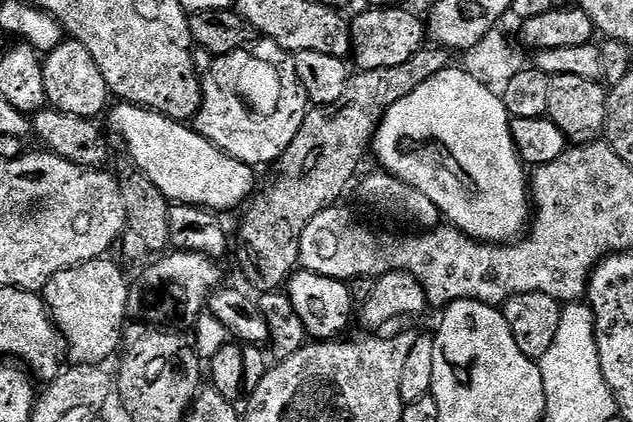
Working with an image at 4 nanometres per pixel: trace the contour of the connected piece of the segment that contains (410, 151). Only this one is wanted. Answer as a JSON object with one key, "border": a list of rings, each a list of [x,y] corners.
{"border":[[[450,66],[443,69],[439,74],[435,74],[435,78],[427,78],[427,82],[423,82],[423,86],[415,86],[415,90],[411,90],[411,94],[407,94],[407,98],[399,98],[399,102],[395,102],[389,107],[387,114],[381,120],[381,125],[377,127],[377,133],[373,136],[371,152],[372,155],[377,155],[377,160],[381,163],[378,165],[384,171],[388,172],[396,180],[403,181],[407,186],[419,190],[419,194],[431,198],[431,202],[435,202],[435,206],[440,210],[442,217],[452,227],[459,229],[466,236],[470,236],[472,240],[486,244],[512,242],[526,231],[527,225],[530,223],[531,193],[527,183],[526,165],[522,164],[521,155],[515,150],[515,142],[511,138],[510,119],[510,114],[501,98],[491,94],[482,83],[475,82],[475,79],[471,78],[463,67]]]}

